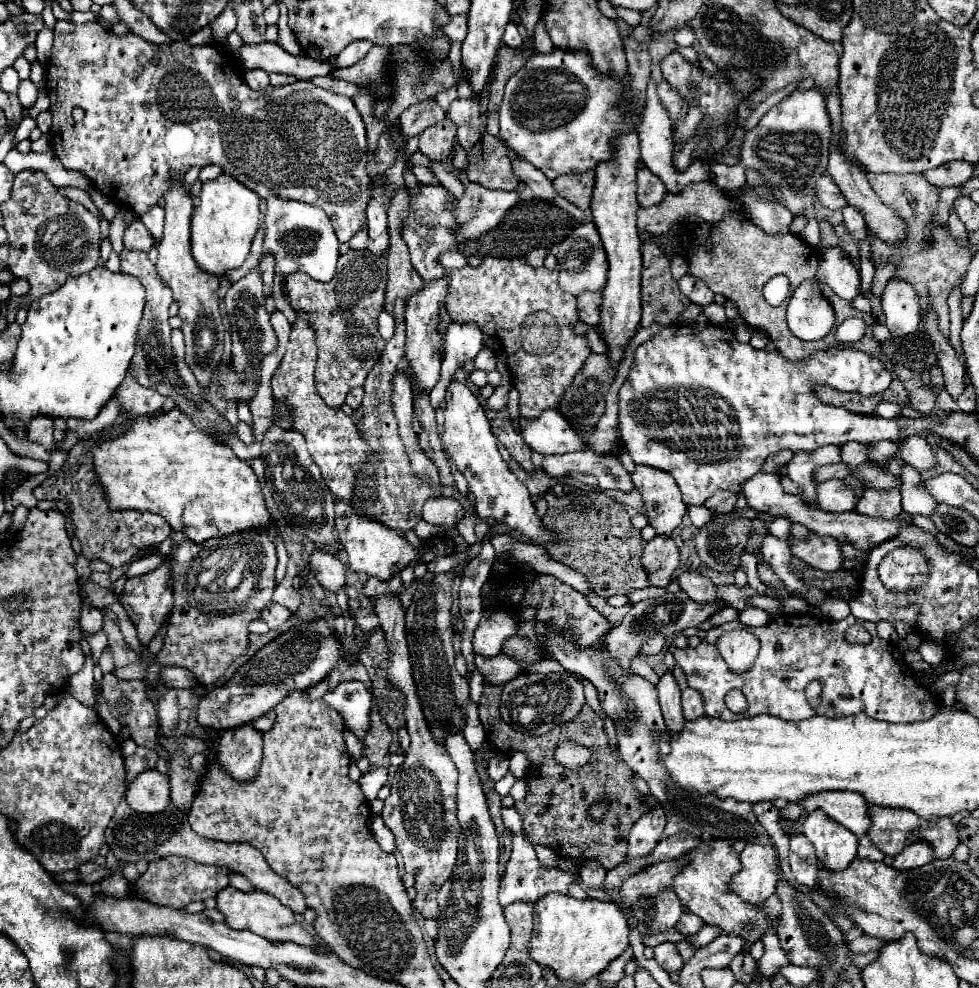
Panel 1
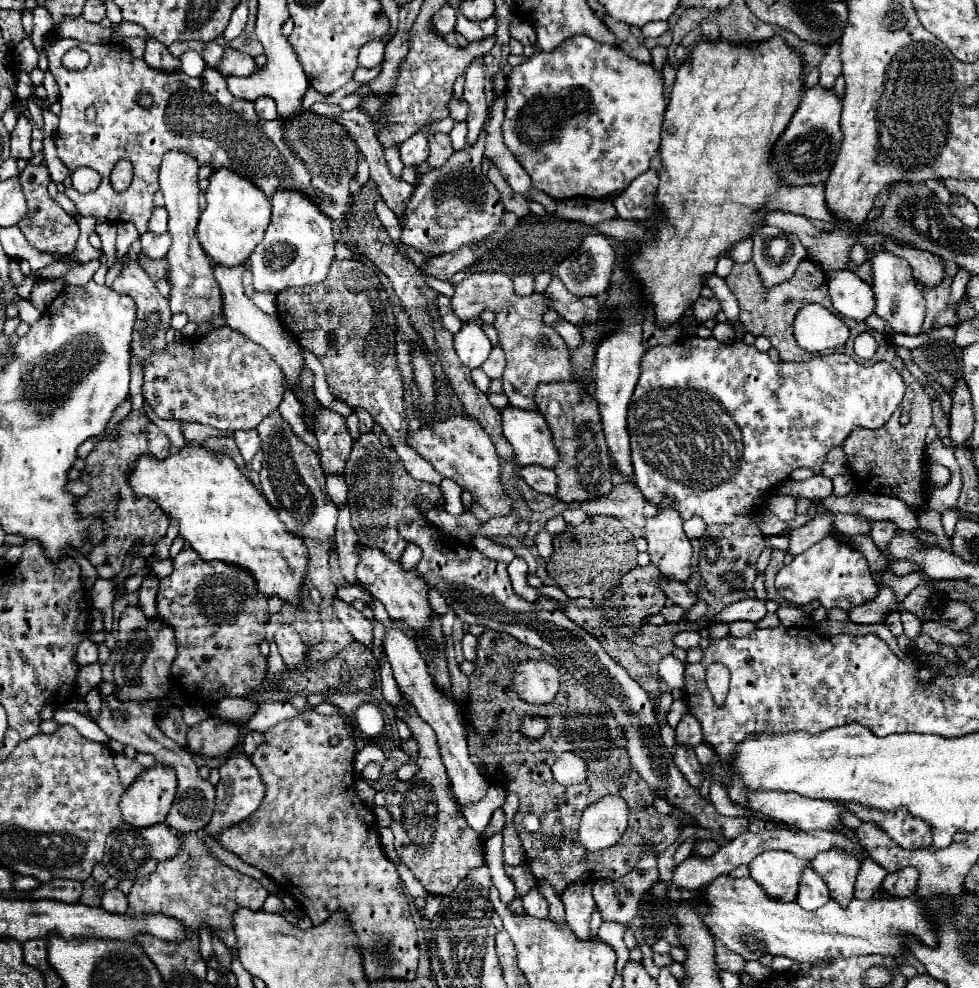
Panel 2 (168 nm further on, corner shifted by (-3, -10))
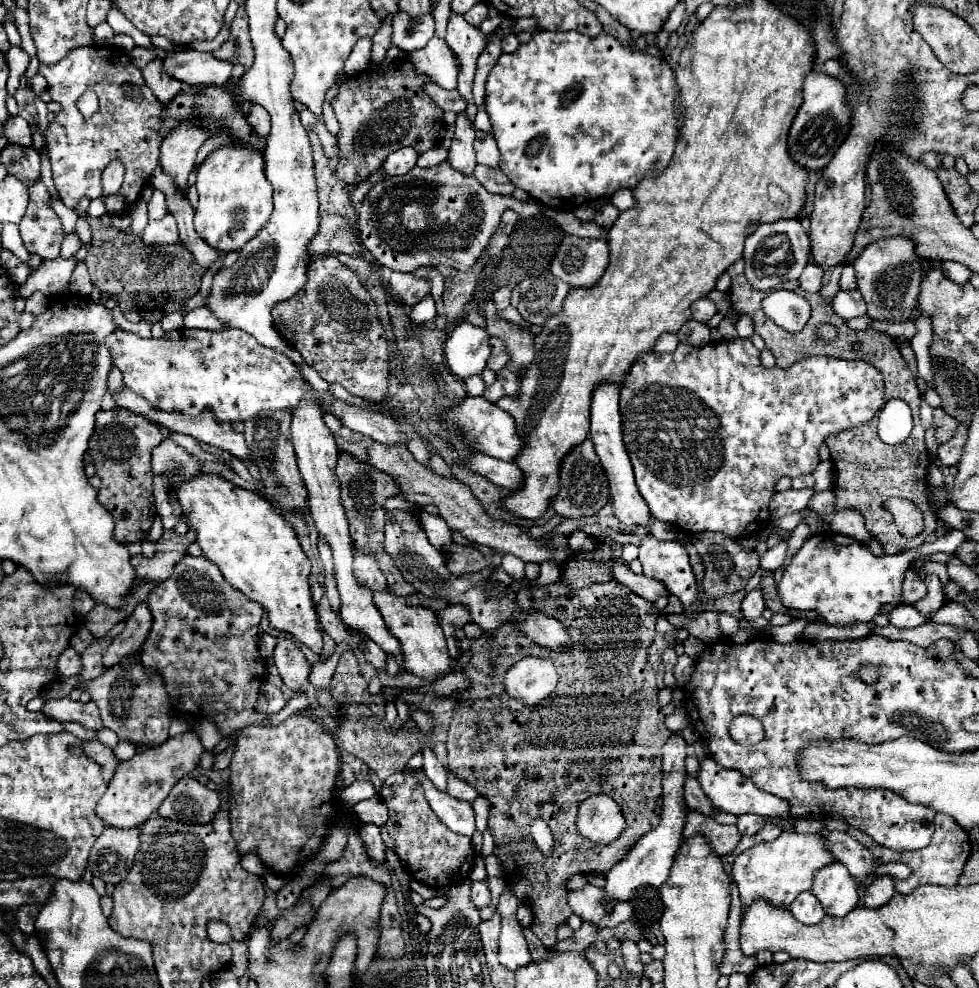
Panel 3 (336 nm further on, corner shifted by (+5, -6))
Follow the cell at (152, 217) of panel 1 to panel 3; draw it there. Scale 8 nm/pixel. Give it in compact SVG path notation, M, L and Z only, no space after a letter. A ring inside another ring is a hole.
M154 190L154 196L150 198L148 202L148 218L150 220L160 220L168 214L168 208L166 208L166 200L164 200L164 194L160 190Z

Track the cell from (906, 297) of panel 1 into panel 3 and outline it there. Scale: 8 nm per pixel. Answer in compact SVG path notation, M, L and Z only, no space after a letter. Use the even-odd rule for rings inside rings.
M888 238L884 242L868 244L854 260L854 270L858 278L858 290L868 304L870 318L888 322L906 322L910 318L912 310L916 308L924 268L920 266L920 258L912 250L912 242L908 242L908 238Z

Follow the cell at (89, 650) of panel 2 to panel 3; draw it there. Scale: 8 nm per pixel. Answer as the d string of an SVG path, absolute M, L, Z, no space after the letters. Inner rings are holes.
M66 648L58 658L58 670L62 676L78 676L82 670L82 656L74 648Z

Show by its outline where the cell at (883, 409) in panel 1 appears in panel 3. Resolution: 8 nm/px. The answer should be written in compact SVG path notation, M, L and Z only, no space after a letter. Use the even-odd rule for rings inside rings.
M924 395L921 396L920 418L922 421L922 426L924 426L926 430L928 430L928 428L932 428L932 406L928 406Z

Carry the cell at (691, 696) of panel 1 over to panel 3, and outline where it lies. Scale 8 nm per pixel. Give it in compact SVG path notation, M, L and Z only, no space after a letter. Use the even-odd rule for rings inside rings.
M672 734L666 744L662 746L662 770L664 770L664 780L662 780L662 820L660 826L656 826L652 832L648 832L644 838L640 838L634 848L628 852L628 856L616 864L608 874L606 874L606 886L604 886L604 904L608 900L620 902L628 900L632 890L652 884L660 886L672 868L674 856L682 844L682 828L686 822L686 804L682 784L686 778L686 768L684 768L684 758L686 758L686 740L680 734Z

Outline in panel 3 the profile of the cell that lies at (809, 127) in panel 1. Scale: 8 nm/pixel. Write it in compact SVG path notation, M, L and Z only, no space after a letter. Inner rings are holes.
M810 72L804 78L804 102L790 126L788 132L788 154L790 158L810 170L818 172L828 166L840 144L848 134L850 124L850 106L844 102L844 84L838 78L832 78L824 72Z

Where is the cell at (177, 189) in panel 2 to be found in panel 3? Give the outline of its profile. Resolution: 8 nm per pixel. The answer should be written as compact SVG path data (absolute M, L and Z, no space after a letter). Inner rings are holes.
M180 124L160 146L160 168L182 192L188 188L188 174L192 172L198 148L206 138L208 134L204 134L204 130L196 130L192 124Z

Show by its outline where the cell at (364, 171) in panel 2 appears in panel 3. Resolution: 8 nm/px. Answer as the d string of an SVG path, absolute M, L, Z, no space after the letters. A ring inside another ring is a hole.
M325 101L323 104L322 116L327 129L334 137L336 137L340 129L339 123L336 119L332 106L328 101Z

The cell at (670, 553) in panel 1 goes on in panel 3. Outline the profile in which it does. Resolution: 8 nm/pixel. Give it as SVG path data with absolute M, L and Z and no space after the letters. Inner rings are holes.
M610 580L610 582L596 582L596 584L592 584L592 586L588 586L588 588L582 588L582 590L572 590L572 588L568 588L568 586L564 586L564 584L550 584L550 586L540 586L540 588L522 588L522 590L518 592L518 604L520 604L520 606L544 606L544 612L546 612L548 616L554 616L554 618L562 620L562 622L568 626L570 634L572 634L572 646L584 646L584 650L588 650L588 654L592 654L592 662L588 662L588 658L584 658L584 662L554 662L556 652L550 652L550 650L546 650L546 648L540 648L540 646L534 644L534 642L528 642L516 628L512 628L512 626L508 626L508 624L502 626L502 630L482 632L480 638L476 638L476 640L470 642L470 652L472 652L472 656L470 656L470 662L466 664L466 668L462 670L464 676L466 676L466 680L470 682L470 686L468 686L466 690L462 690L462 692L456 696L454 710L452 710L452 724L450 724L450 730L448 730L448 742L446 742L446 746L448 746L448 770L452 770L456 776L468 780L468 782L478 790L478 794L482 794L484 798L490 800L492 808L490 808L488 826L490 826L490 830L492 830L492 834L494 834L494 838L496 838L496 840L494 840L494 842L496 842L494 852L496 852L496 856L502 860L502 864L504 864L504 868L506 868L506 870L504 870L504 880L516 890L516 896L518 896L522 902L528 900L528 902L532 904L532 908L534 908L534 920L532 920L532 926L530 926L530 928L534 930L534 934L542 940L542 944L544 944L546 948L552 948L552 946L556 944L556 934L554 934L556 926L562 924L562 922L566 922L568 916L572 914L572 910L570 910L570 906L568 906L568 902L566 902L566 896L568 896L566 882L568 882L568 878L574 876L574 874L606 874L612 866L616 866L616 862L620 862L620 860L626 858L628 850L634 846L636 840L640 840L646 832L650 832L654 826L660 824L660 816L656 814L656 804L658 804L658 800L660 800L660 796L662 796L660 750L662 750L664 742L670 738L672 732L666 728L666 724L664 724L664 712L662 712L662 706L658 704L656 674L654 674L652 666L646 662L646 648L648 648L648 646L652 644L652 640L654 640L654 634L656 634L654 624L656 624L656 616L660 614L660 610L656 608L654 602L648 602L648 600L640 598L638 594L632 594L632 590L628 590L628 588L624 588L624 586L618 588L618 586L620 586L620 584L618 584L616 580ZM522 656L550 658L550 660L554 662L556 670L558 670L558 676L560 676L558 686L556 686L556 690L552 692L552 696L546 698L542 704L536 704L536 706L520 706L518 702L514 702L512 698L508 698L508 694L504 692L502 678L504 678L506 670L510 668L510 664L518 662ZM598 792L610 794L610 796L618 802L618 806L622 808L622 814L624 814L624 818L626 818L626 828L624 828L622 836L608 845L598 845L594 844L594 842L588 842L586 838L580 838L580 834L576 834L576 826L574 826L576 812L578 812L578 804L580 804L582 800L586 800L588 796L598 794ZM536 816L542 816L542 818L550 824L550 830L554 832L554 852L552 852L550 858L544 858L544 856L538 852L538 848L534 846L534 840L530 840L528 822L530 822L532 818L536 818Z

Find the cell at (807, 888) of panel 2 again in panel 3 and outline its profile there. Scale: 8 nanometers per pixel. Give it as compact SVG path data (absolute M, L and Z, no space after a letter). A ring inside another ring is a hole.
M800 892L798 898L792 902L790 906L794 918L798 918L804 924L816 924L820 922L820 918L824 918L824 910L818 902L818 898L810 892Z

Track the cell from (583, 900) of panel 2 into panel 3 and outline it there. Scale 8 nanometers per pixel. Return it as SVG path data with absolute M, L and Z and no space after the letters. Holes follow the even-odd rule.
M586 884L584 890L572 890L568 894L568 904L584 921L592 921L602 928L614 928L618 922L624 922L632 914L632 906L628 902L622 902L616 906L614 914L606 914L602 906L602 888L594 888L592 884Z

